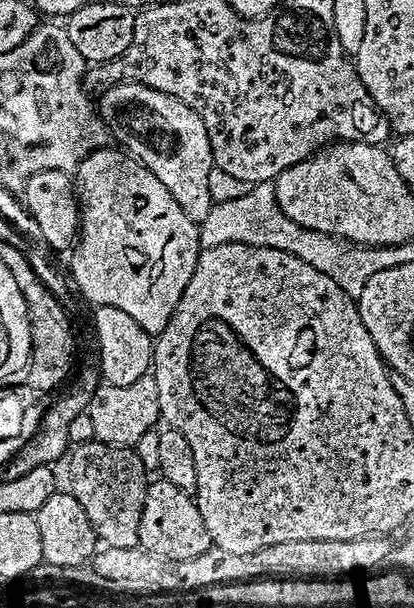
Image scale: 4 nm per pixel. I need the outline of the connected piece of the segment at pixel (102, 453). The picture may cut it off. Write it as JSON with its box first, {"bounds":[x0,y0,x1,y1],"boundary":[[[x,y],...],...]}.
{"bounds":[69,439,148,548],"boundary":[[[93,439],[89,444],[77,445],[69,453],[69,460],[69,491],[74,493],[76,502],[80,502],[80,506],[84,506],[84,514],[88,514],[88,522],[92,522],[95,537],[107,548],[139,547],[140,514],[144,510],[148,473],[140,462],[138,452],[134,448],[117,448],[111,444],[101,444],[98,440]]]}

